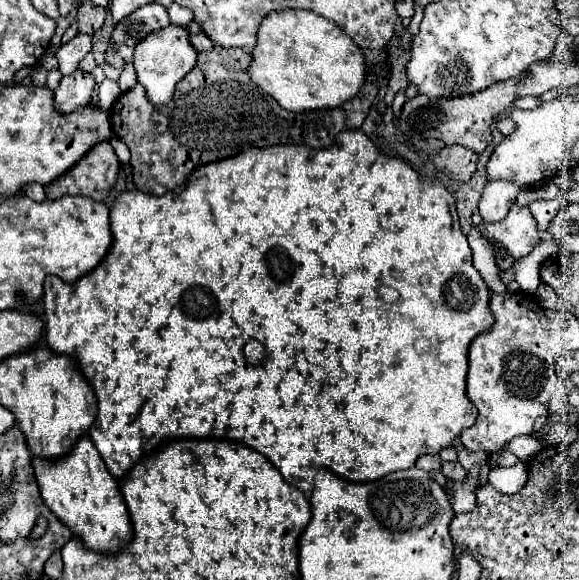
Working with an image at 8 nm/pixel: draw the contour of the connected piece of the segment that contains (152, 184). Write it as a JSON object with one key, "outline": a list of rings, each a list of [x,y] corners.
{"outline":[[[215,46],[211,52],[199,54],[195,68],[177,84],[171,102],[151,106],[145,88],[139,82],[119,96],[111,108],[113,132],[131,150],[129,164],[133,168],[135,186],[141,192],[159,196],[173,192],[187,182],[195,168],[237,156],[249,148],[301,144],[323,150],[335,144],[339,132],[355,130],[363,124],[379,88],[379,78],[369,68],[369,76],[361,92],[341,108],[289,112],[265,94],[251,78],[247,78],[249,64],[249,52],[241,48]]]}

